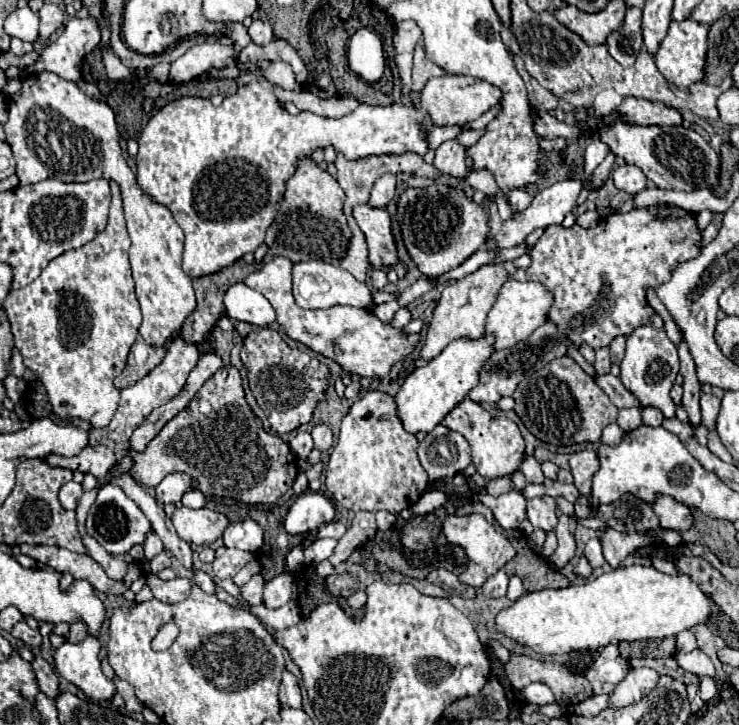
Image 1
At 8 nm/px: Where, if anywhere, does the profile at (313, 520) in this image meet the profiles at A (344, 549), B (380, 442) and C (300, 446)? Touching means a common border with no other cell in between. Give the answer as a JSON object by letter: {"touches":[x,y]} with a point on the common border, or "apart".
{"A":"apart","B":{"touches":[331,499]},"C":"apart"}

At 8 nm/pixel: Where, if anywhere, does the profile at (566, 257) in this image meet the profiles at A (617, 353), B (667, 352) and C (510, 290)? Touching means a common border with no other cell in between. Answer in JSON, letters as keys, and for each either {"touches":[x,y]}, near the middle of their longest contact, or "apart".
{"A":{"touches":[615,337]},"B":{"touches":[637,327]},"C":{"touches":[544,287]}}

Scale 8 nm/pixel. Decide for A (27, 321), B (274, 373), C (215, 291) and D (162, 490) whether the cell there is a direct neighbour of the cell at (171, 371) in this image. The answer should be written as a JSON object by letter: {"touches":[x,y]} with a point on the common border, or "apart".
{"A":{"touches":[116,408]},"B":"apart","C":{"touches":[187,341]},"D":"apart"}

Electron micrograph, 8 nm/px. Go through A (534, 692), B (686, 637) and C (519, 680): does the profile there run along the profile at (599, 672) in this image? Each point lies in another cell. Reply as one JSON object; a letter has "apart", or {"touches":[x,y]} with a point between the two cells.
{"A":"apart","B":"apart","C":{"touches":[590,683]}}

